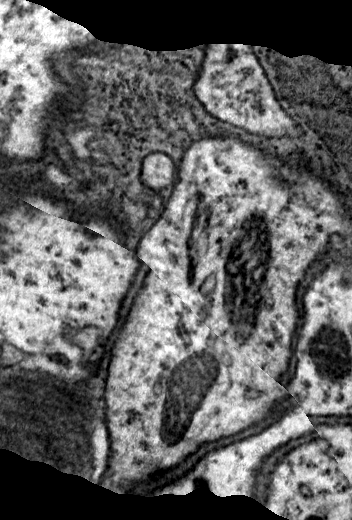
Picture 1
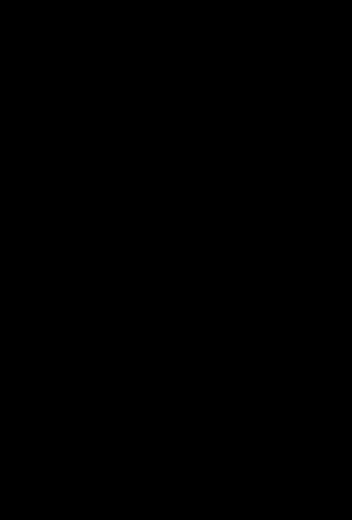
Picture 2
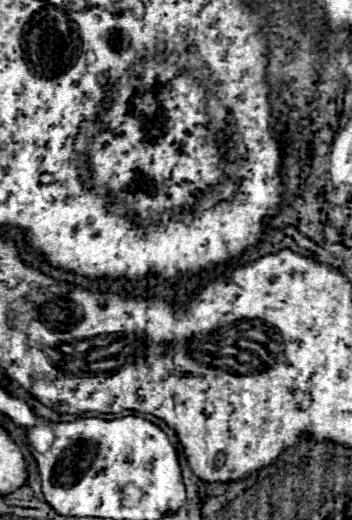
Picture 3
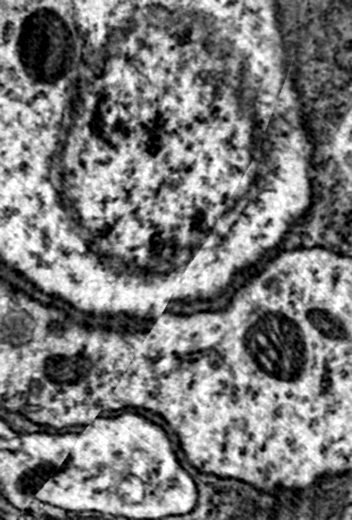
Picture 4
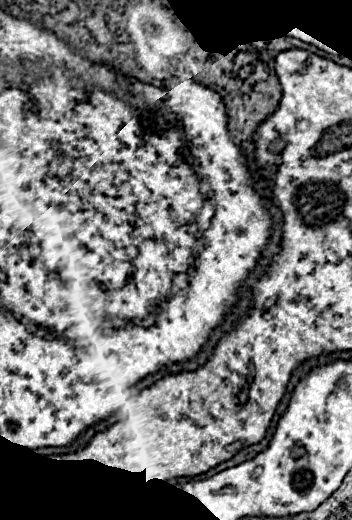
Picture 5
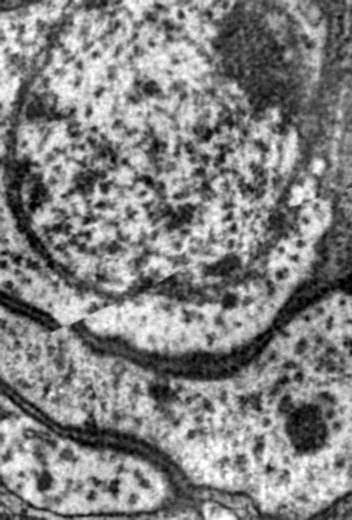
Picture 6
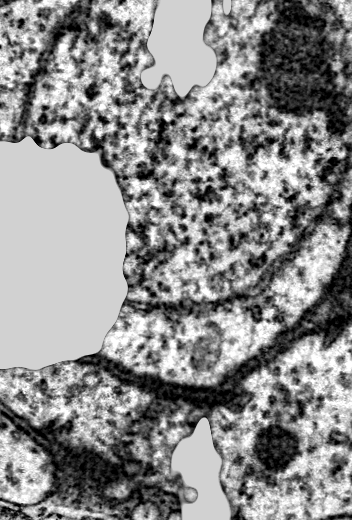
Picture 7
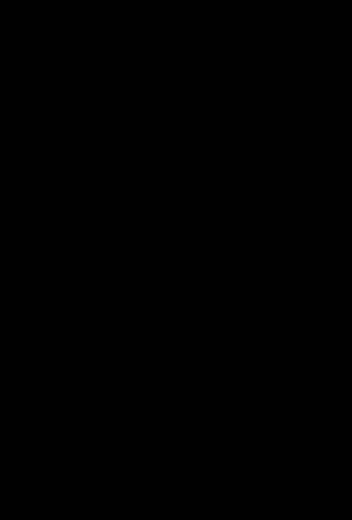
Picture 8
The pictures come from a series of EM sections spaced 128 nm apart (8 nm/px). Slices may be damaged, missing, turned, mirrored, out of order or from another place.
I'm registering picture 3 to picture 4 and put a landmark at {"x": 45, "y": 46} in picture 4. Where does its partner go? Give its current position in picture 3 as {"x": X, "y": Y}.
{"x": 48, "y": 43}

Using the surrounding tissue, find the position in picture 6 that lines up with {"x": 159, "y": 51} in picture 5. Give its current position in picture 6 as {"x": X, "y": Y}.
{"x": 336, "y": 153}

